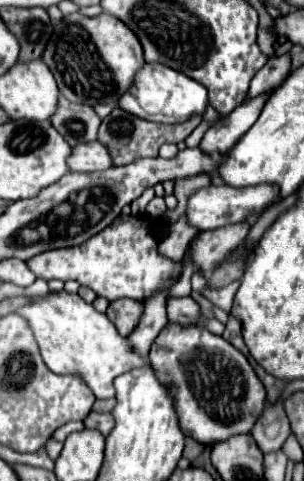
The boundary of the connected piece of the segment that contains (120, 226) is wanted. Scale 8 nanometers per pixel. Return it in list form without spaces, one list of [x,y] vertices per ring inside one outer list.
[[[118,217],[110,223],[104,231],[82,243],[80,247],[66,247],[56,251],[46,251],[36,255],[34,259],[26,261],[28,267],[34,271],[36,277],[46,281],[60,279],[60,281],[78,281],[80,285],[90,287],[96,295],[106,297],[108,301],[130,297],[144,301],[152,295],[164,279],[176,275],[180,271],[180,263],[164,259],[158,255],[158,241],[150,233],[150,219],[148,217]]]

